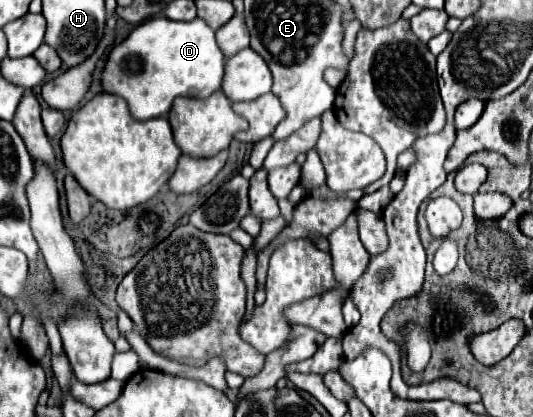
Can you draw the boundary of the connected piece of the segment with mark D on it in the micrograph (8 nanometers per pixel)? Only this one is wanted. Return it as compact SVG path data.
M151 18L139 24L121 44L117 44L101 72L103 92L121 96L131 116L137 120L167 116L177 96L207 98L221 88L225 56L215 42L215 32L201 20L175 22Z

